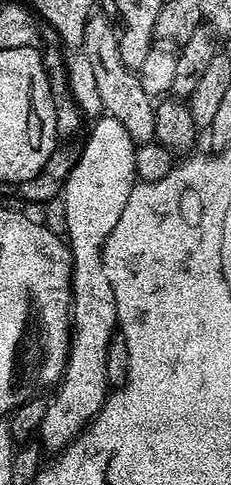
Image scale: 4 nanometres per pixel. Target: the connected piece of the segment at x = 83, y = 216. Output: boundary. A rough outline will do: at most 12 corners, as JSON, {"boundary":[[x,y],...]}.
{"boundary":[[104,115],[62,192],[68,362],[38,440],[65,449],[110,392],[117,332],[104,240],[138,145]]}

